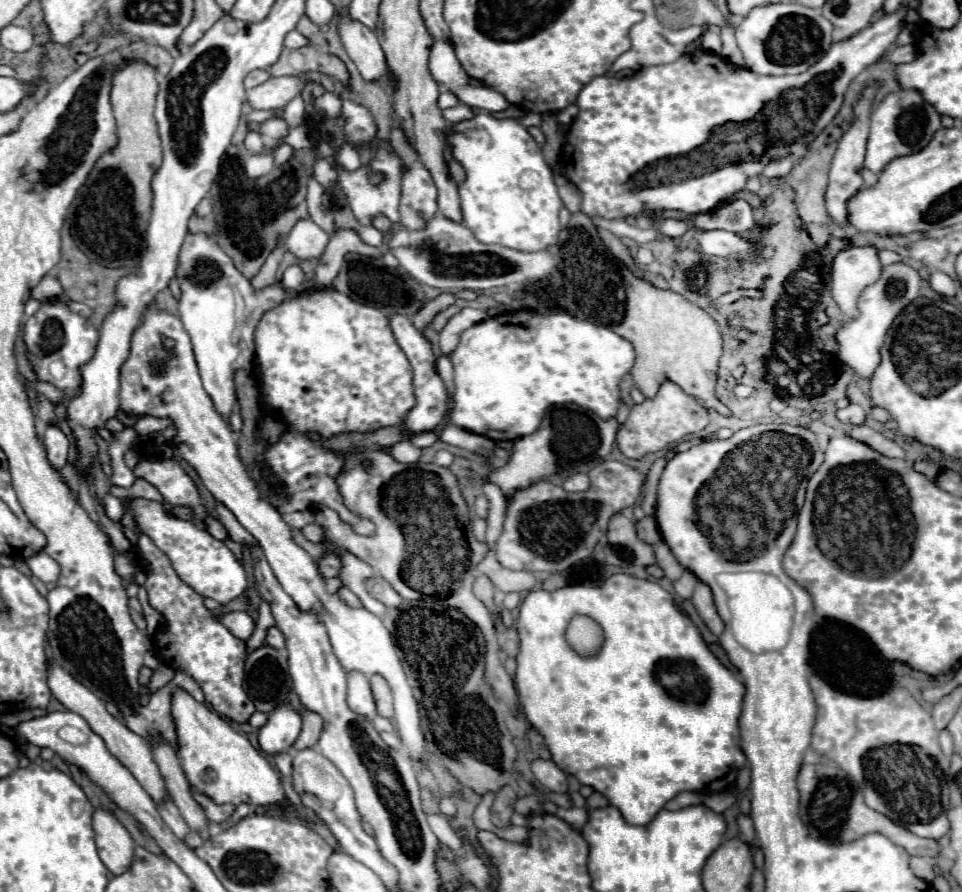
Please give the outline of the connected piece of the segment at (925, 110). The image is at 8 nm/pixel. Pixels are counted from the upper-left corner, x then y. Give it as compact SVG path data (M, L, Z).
M896 90L884 96L884 100L876 106L870 118L870 138L868 138L868 152L864 166L872 170L874 174L880 174L890 160L898 156L910 156L914 152L920 152L930 144L934 132L940 128L940 114L934 110L932 104L928 104L918 90Z

